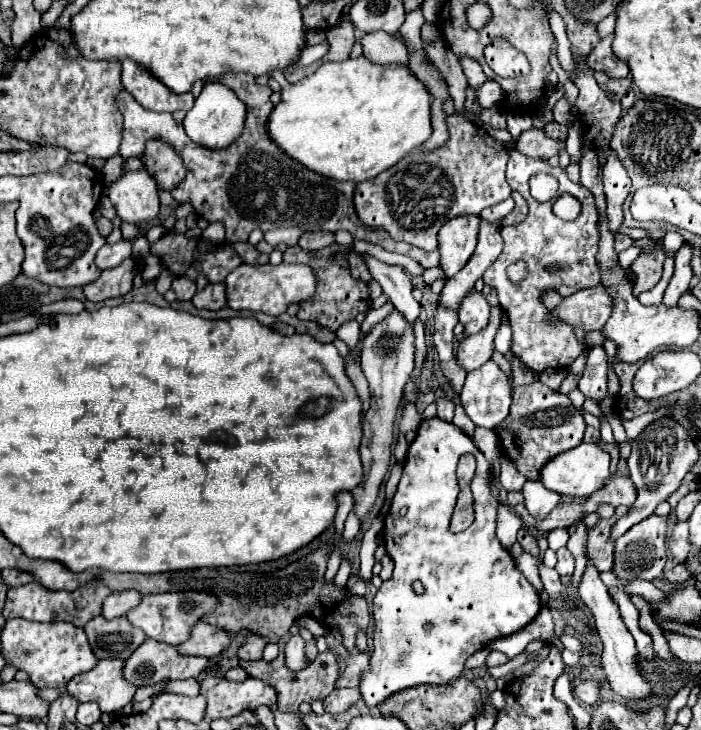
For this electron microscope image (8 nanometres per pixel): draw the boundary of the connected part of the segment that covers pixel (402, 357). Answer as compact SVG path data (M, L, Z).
M396 309L382 321L378 323L368 337L364 337L364 349L362 349L362 371L366 369L366 379L370 385L372 393L372 403L370 409L364 417L364 437L360 443L360 459L364 465L364 481L358 485L352 495L356 501L356 515L358 519L364 519L370 507L376 501L378 487L388 471L390 465L390 455L392 455L392 441L394 441L394 419L400 407L400 401L404 397L404 385L414 369L414 333L412 325L404 321L402 313L396 313Z

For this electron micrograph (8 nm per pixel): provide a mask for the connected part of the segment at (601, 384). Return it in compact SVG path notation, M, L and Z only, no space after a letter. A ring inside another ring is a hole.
M602 345L590 347L586 357L584 373L578 381L578 389L596 401L600 401L606 395L606 373L608 373L608 361L606 351Z

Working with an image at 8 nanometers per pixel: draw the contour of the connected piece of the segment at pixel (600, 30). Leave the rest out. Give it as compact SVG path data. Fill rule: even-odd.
M612 13L612 15L608 15L604 21L600 21L600 23L596 25L596 35L598 35L598 39L604 39L604 37L608 37L610 33L614 33L614 25L616 25L616 13Z

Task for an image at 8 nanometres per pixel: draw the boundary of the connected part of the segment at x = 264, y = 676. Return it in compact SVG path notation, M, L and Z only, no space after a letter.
M280 649L280 655L274 661L258 659L258 661L242 661L240 665L248 671L248 675L270 683L278 691L278 709L280 711L296 711L296 713L298 713L298 705L302 701L310 703L314 699L328 697L334 691L334 683L336 683L336 677L338 677L338 657L332 651L320 653L316 657L316 661L302 671L290 671L284 665L284 651L282 649Z

